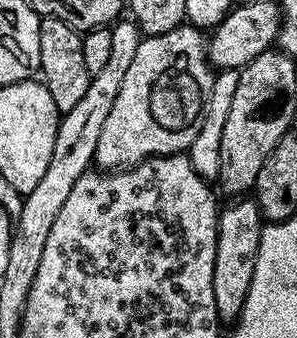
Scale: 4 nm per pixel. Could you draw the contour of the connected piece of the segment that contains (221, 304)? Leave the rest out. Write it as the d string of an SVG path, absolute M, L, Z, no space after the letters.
M240 197L227 208L221 210L218 221L218 245L214 253L214 305L218 309L221 320L234 321L242 313L246 305L246 293L250 293L250 281L254 281L254 265L258 261L258 245L262 241L262 233L266 220L260 213L260 206L252 197Z

